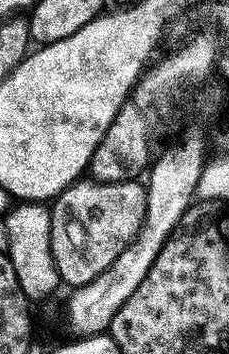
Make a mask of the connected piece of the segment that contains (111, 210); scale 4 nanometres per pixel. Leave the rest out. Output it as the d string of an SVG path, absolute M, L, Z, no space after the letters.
M135 181L73 182L50 206L50 239L58 277L70 288L84 286L100 276L138 234L145 218L145 185Z

